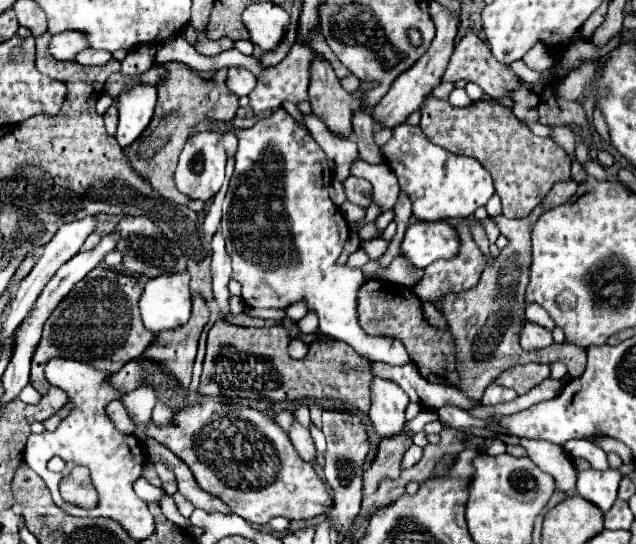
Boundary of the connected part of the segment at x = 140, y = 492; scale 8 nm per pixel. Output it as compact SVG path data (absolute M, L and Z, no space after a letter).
M139 477L137 481L135 481L135 485L133 485L133 489L135 489L135 493L137 493L137 497L139 499L143 499L145 503L159 503L167 493L163 491L163 489L159 489L159 487L153 487L145 477Z

